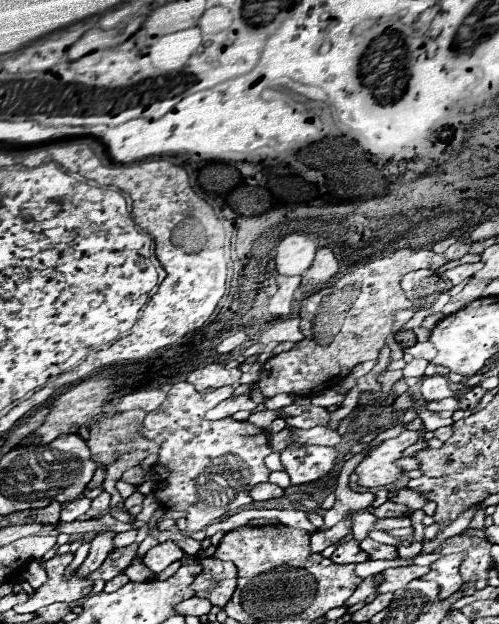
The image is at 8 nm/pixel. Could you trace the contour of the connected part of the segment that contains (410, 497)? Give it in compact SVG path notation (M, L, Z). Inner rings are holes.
M405 486L395 488L393 496L389 500L395 502L395 504L403 504L403 506L407 506L411 510L421 510L427 504L427 498L421 492L415 492L415 490L405 488Z

